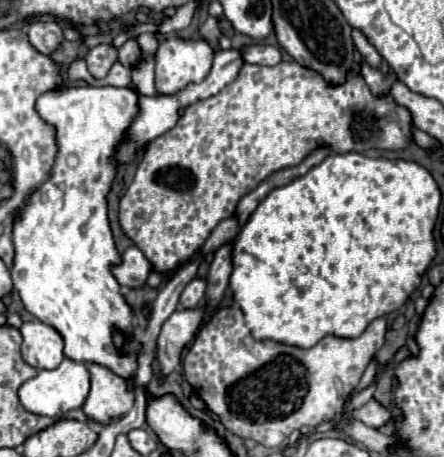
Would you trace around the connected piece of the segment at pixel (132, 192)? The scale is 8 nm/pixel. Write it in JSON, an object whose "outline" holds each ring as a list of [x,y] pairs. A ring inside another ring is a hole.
{"outline":[[[281,61],[273,67],[245,63],[231,85],[209,99],[201,99],[201,103],[189,105],[173,129],[149,143],[133,183],[121,197],[119,221],[125,235],[145,253],[155,271],[173,271],[205,243],[219,221],[235,213],[237,201],[271,173],[299,165],[319,147],[329,147],[337,153],[405,149],[411,145],[411,129],[409,111],[397,105],[389,93],[371,93],[361,73],[349,71],[345,87],[329,87],[317,71],[309,71],[309,67],[301,67],[295,61]]]}

